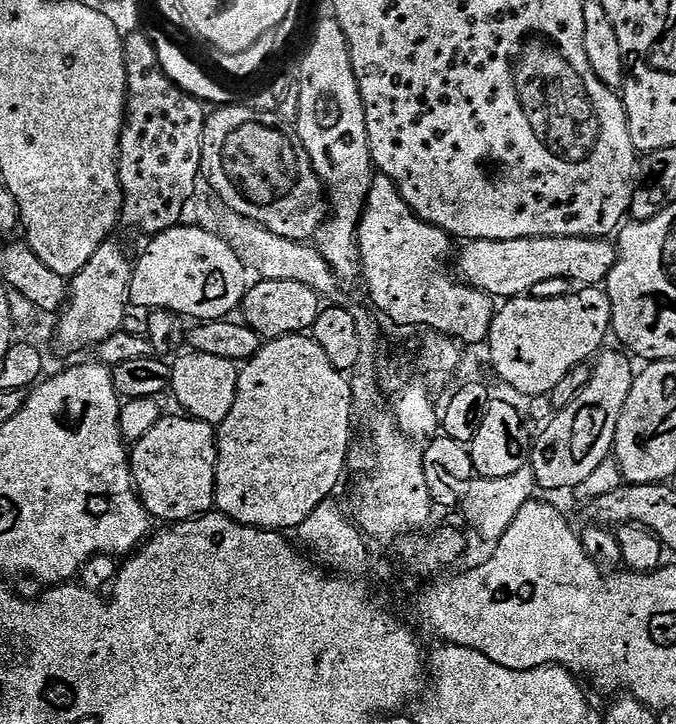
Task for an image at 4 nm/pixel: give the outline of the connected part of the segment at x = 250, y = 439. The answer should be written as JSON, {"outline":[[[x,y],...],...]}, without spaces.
{"outline":[[[301,334],[299,336],[283,336],[277,340],[270,340],[261,343],[258,354],[252,357],[239,369],[239,376],[237,378],[237,397],[234,400],[234,406],[230,409],[230,414],[227,414],[224,421],[218,426],[216,434],[216,503],[215,507],[223,516],[234,518],[239,524],[245,524],[251,528],[266,528],[269,530],[292,530],[299,529],[302,522],[306,522],[306,518],[310,518],[310,514],[314,514],[314,510],[318,510],[318,506],[322,506],[322,502],[329,499],[333,495],[332,492],[340,484],[340,479],[344,476],[344,467],[348,464],[348,447],[352,444],[352,416],[354,417],[354,405],[352,403],[352,385],[349,377],[345,373],[339,372],[335,366],[330,362],[330,358],[326,358],[326,354],[322,350],[322,346],[318,346],[318,342],[313,340],[311,335]]]}

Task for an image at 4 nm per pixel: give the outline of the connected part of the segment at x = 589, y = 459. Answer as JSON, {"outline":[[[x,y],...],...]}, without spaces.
{"outline":[[[601,351],[595,357],[591,365],[590,382],[586,382],[578,398],[574,398],[570,406],[559,409],[552,419],[543,425],[544,433],[535,437],[530,467],[536,475],[537,485],[561,484],[564,488],[575,490],[604,460],[613,455],[618,418],[630,394],[634,367],[632,368],[631,364],[633,361],[623,351],[608,351]]]}

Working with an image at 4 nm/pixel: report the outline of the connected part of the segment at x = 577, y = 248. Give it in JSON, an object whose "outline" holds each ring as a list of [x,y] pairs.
{"outline":[[[594,236],[473,240],[463,246],[465,248],[458,252],[459,275],[465,284],[478,288],[493,298],[527,296],[539,284],[548,284],[551,280],[577,280],[577,285],[580,286],[603,285],[614,266],[618,251],[617,245],[611,239]]]}

